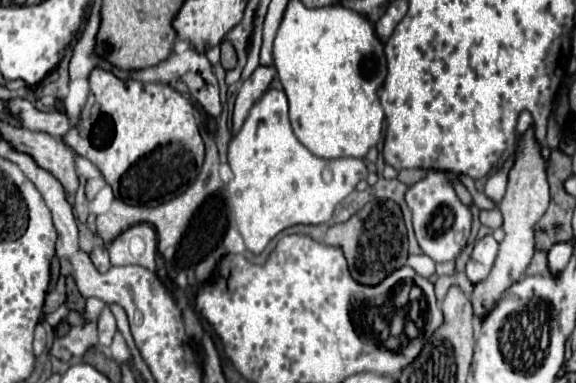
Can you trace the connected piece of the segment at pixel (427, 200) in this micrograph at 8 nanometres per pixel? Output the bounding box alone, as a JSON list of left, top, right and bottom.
[406,170,472,262]

